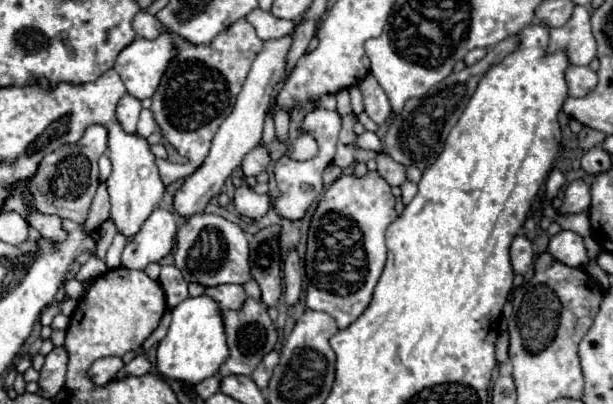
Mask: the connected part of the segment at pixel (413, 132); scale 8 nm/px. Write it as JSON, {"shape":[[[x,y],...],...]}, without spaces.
{"shape":[[[509,36],[507,40],[493,46],[489,50],[489,54],[483,60],[479,60],[477,64],[473,64],[471,68],[465,68],[461,72],[451,72],[445,80],[435,84],[427,92],[429,102],[427,102],[427,96],[409,100],[407,108],[403,108],[403,112],[393,118],[393,122],[391,122],[391,126],[385,134],[385,140],[383,140],[385,142],[385,152],[395,162],[399,162],[403,166],[417,166],[419,170],[427,170],[437,160],[437,156],[443,152],[447,134],[451,132],[451,128],[455,126],[455,122],[463,114],[463,108],[467,106],[469,98],[473,96],[483,72],[487,72],[487,68],[491,64],[497,64],[499,60],[503,60],[503,56],[511,54],[515,48],[517,48],[517,36]]]}

